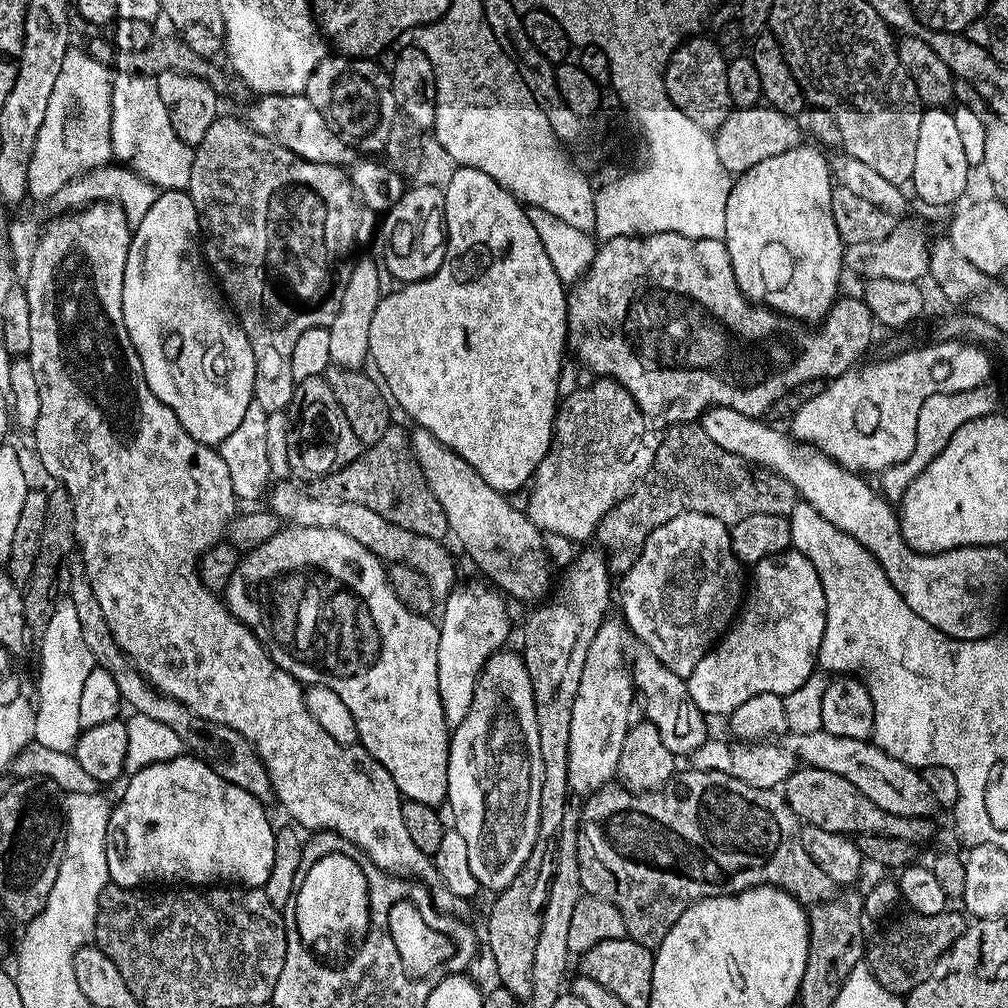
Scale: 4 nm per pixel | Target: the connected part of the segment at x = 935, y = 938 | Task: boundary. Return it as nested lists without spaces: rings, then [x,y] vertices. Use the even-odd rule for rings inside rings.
[[[945,910],[938,914],[904,914],[897,924],[884,928],[866,944],[866,963],[868,969],[878,978],[886,990],[901,998],[913,992],[927,978],[936,961],[948,951],[948,948],[967,930],[969,921],[959,911]]]

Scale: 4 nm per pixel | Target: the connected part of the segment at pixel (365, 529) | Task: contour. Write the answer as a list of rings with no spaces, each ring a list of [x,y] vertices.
[[[276,482],[276,485],[273,483],[267,493],[266,500],[268,498],[267,507],[270,511],[285,525],[297,528],[342,530],[342,534],[350,534],[350,538],[362,542],[362,546],[366,546],[366,550],[370,550],[374,555],[380,557],[381,561],[391,562],[392,564],[409,564],[414,570],[418,570],[419,573],[426,577],[426,581],[429,582],[430,589],[436,598],[444,598],[451,590],[457,587],[456,564],[452,561],[451,554],[443,548],[445,545],[441,541],[419,536],[410,530],[402,530],[402,526],[394,526],[394,522],[386,522],[386,518],[382,518],[382,514],[374,514],[374,510],[370,510],[366,506],[358,506],[358,502],[334,502],[330,498],[314,498],[299,483],[284,483],[288,482]]]

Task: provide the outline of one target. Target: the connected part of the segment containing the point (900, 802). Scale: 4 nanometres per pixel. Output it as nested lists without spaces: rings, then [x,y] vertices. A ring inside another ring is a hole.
[[[821,730],[810,734],[791,734],[787,737],[786,747],[794,753],[801,765],[830,770],[830,774],[846,778],[846,782],[858,786],[858,790],[862,790],[862,794],[866,794],[874,806],[882,806],[882,810],[889,814],[898,814],[902,818],[932,818],[938,811],[934,790],[926,786],[923,775],[868,740],[838,738],[838,734]]]

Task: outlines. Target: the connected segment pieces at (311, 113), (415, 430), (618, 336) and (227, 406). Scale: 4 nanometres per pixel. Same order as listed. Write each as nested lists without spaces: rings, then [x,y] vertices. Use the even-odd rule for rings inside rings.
[[[260,96],[248,108],[246,123],[258,134],[281,144],[286,150],[319,164],[348,166],[357,159],[357,149],[343,136],[337,134],[332,125],[314,110],[314,105],[303,96]]]
[[[416,426],[411,429],[410,439],[412,442],[412,453],[416,456],[416,461],[420,463],[420,469],[424,472],[424,477],[428,483],[428,488],[438,498],[442,510],[448,519],[449,533],[468,551],[468,556],[489,576],[491,583],[495,585],[501,593],[513,596],[516,600],[534,600],[540,602],[549,595],[548,592],[548,568],[550,561],[545,548],[545,537],[540,529],[534,526],[534,522],[528,517],[527,511],[515,508],[511,504],[509,497],[503,492],[494,490],[484,481],[482,474],[466,462],[454,450],[447,448],[434,434],[430,434],[425,428]]]
[[[659,232],[649,236],[619,236],[613,240],[603,241],[597,247],[593,261],[585,270],[582,277],[571,285],[568,297],[568,343],[567,351],[572,352],[577,361],[583,367],[596,372],[597,377],[611,378],[620,383],[623,388],[634,398],[634,402],[642,409],[649,421],[665,420],[665,425],[691,424],[699,421],[700,417],[708,408],[726,406],[730,410],[738,410],[738,414],[747,416],[763,417],[782,394],[794,390],[802,382],[811,380],[824,380],[835,378],[843,372],[849,371],[861,359],[860,355],[868,348],[872,340],[872,328],[874,321],[870,310],[864,304],[863,299],[844,300],[837,299],[827,316],[824,317],[819,326],[812,327],[799,320],[791,320],[780,312],[773,312],[772,309],[762,304],[754,304],[742,294],[738,282],[734,278],[734,266],[730,262],[728,246],[724,240],[714,238],[686,238],[686,234],[674,234],[673,232]]]
[[[161,191],[157,195],[155,202],[150,206],[150,210],[146,210],[142,222],[135,225],[132,233],[130,250],[126,258],[126,274],[122,278],[122,318],[124,319],[130,342],[142,362],[142,374],[146,374],[146,386],[150,386],[150,390],[156,395],[158,402],[162,402],[174,412],[178,422],[182,424],[182,430],[186,430],[186,434],[190,434],[190,438],[194,438],[203,444],[218,446],[223,440],[230,438],[230,434],[234,434],[234,429],[237,428],[238,422],[242,422],[242,417],[246,415],[246,410],[254,402],[252,395],[254,394],[256,367],[254,366],[254,350],[250,350],[250,338],[246,338],[240,321],[236,319],[235,312],[226,303],[226,297],[218,287],[217,281],[214,279],[202,255],[202,248],[197,240],[199,236],[200,223],[196,217],[194,202],[188,197],[187,191]]]

